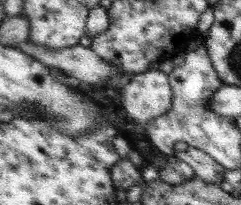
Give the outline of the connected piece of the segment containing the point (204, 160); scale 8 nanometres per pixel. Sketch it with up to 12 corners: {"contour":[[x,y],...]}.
{"contour":[[201,149],[175,151],[175,160],[187,163],[196,177],[220,186],[225,167]]}

